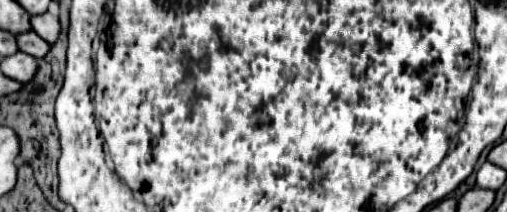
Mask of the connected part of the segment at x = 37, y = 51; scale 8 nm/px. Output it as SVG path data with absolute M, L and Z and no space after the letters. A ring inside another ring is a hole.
M33 30L19 34L17 36L17 46L19 46L19 50L23 50L25 54L31 54L35 58L45 56L45 50L49 50L49 44L45 40L41 40Z

